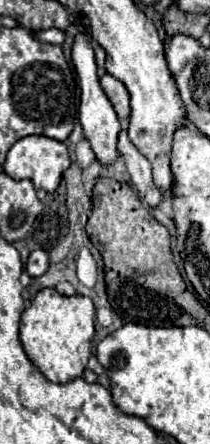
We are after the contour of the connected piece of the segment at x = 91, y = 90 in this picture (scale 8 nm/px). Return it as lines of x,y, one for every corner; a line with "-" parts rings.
78,16
74,20
74,26
78,28
76,36
74,36
74,46
72,46
72,62
80,80
80,90
82,90
82,100
80,100
80,124
84,130
84,136
88,138
88,142
92,144
92,150
96,154
96,158
104,164
110,164
116,160
118,150
116,150
116,142
118,142
118,132
120,132
120,124
116,118
116,112
110,104
110,100
106,98
106,94
102,92
100,86
100,78
96,72
96,58
94,58
94,48
92,48
92,38
90,38
90,20
86,16

